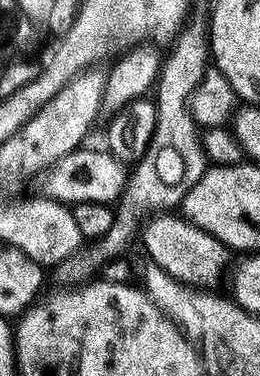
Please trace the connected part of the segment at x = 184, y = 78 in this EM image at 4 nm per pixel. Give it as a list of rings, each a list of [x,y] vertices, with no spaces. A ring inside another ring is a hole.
[[[207,22],[196,23],[192,27],[192,31],[187,31],[188,30],[185,30],[183,34],[171,44],[170,50],[172,50],[172,52],[170,52],[169,55],[167,52],[166,58],[163,60],[160,68],[158,86],[154,91],[154,102],[156,105],[156,128],[154,129],[154,137],[150,141],[150,145],[147,149],[145,149],[144,156],[131,168],[124,193],[120,196],[114,207],[114,218],[110,225],[110,233],[106,233],[100,239],[95,240],[91,245],[85,246],[83,249],[77,251],[76,254],[71,255],[66,261],[56,264],[54,274],[56,274],[57,281],[60,282],[57,284],[83,285],[89,282],[89,280],[101,270],[105,263],[109,263],[113,259],[121,258],[121,256],[125,254],[123,251],[126,250],[135,239],[137,242],[146,216],[149,213],[168,213],[173,209],[179,208],[181,204],[183,204],[186,193],[190,193],[190,189],[194,189],[194,185],[198,185],[198,181],[203,177],[205,171],[208,170],[210,164],[204,152],[202,131],[196,120],[193,119],[190,114],[190,100],[192,94],[196,92],[196,86],[200,84],[200,79],[210,67],[210,27]]]

